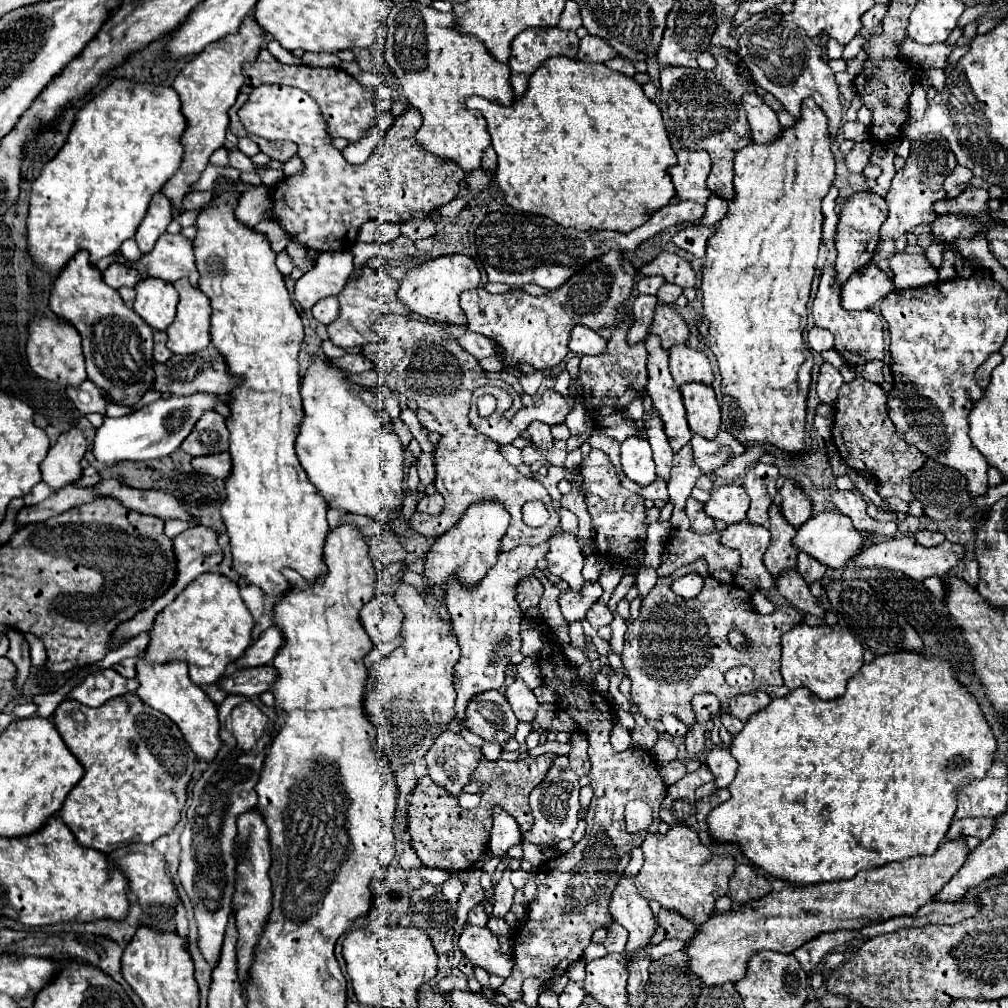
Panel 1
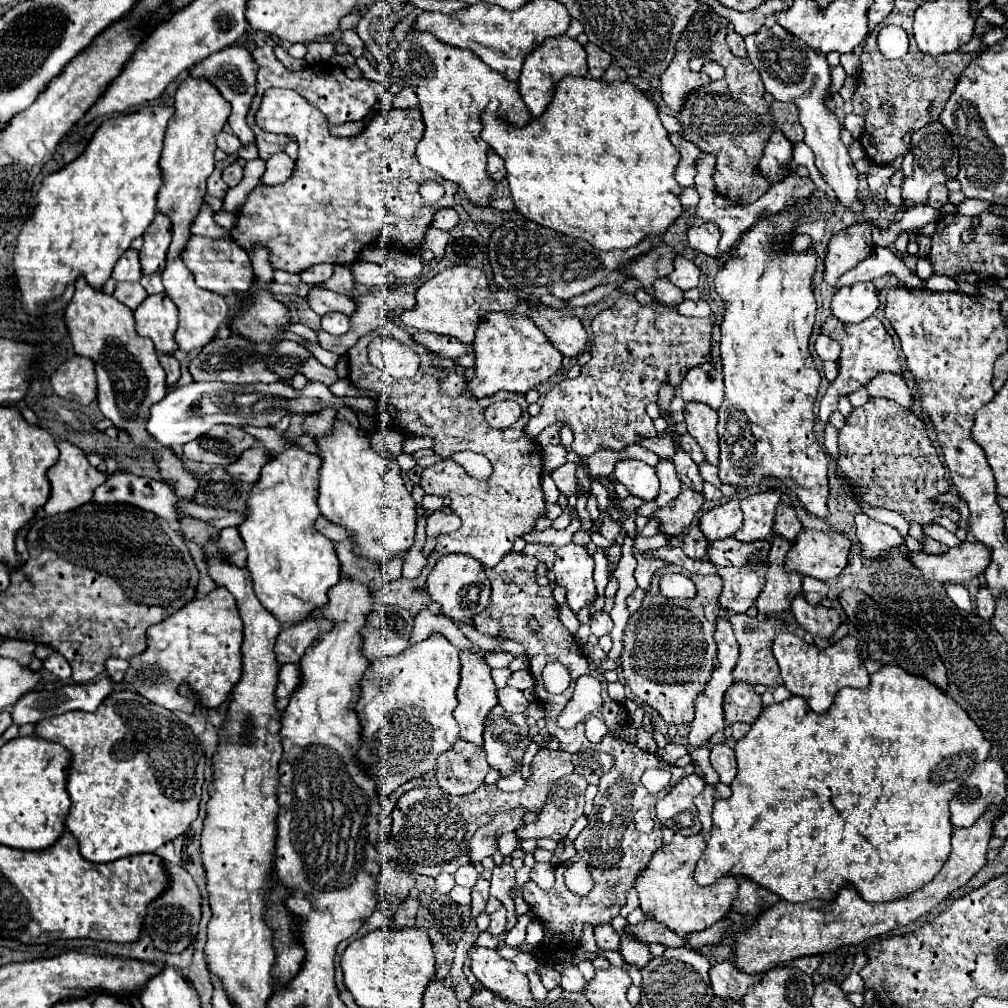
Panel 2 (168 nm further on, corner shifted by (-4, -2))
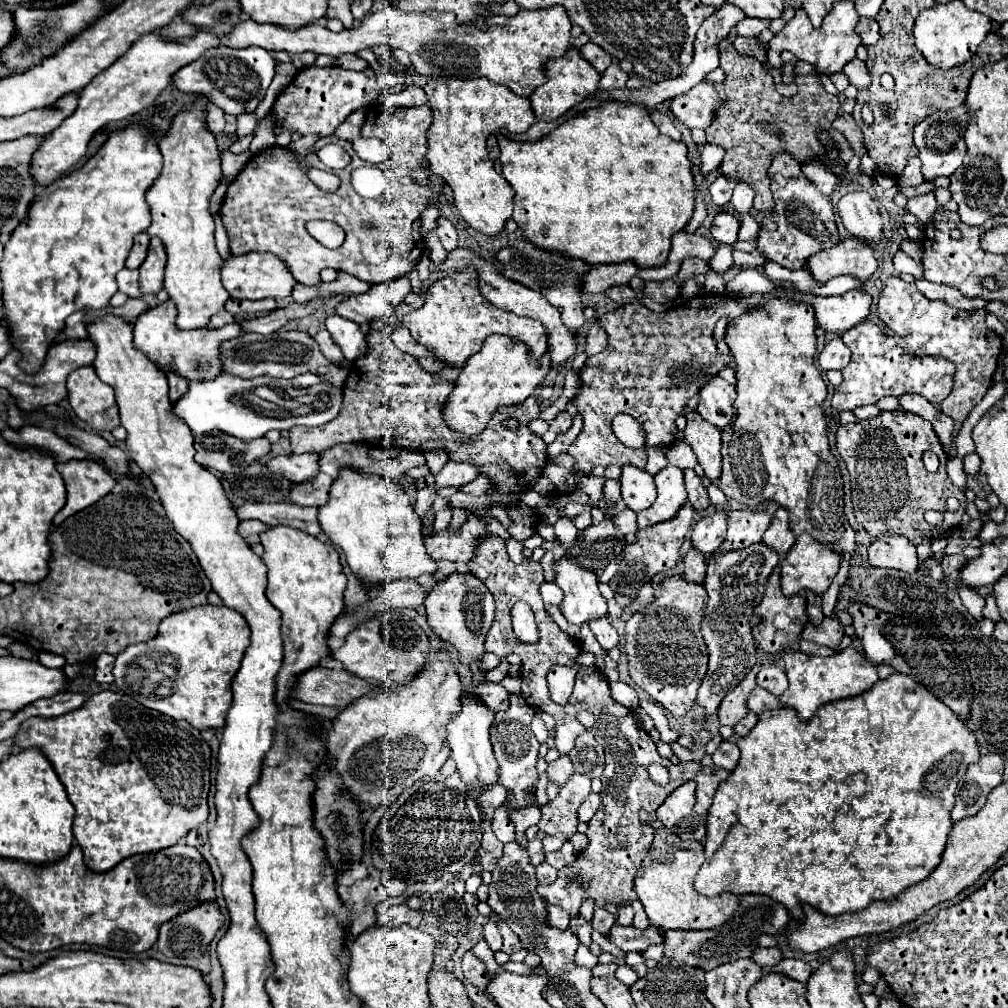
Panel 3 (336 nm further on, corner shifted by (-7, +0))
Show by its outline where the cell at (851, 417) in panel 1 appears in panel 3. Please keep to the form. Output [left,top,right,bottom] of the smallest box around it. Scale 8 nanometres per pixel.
[836,408,966,544]

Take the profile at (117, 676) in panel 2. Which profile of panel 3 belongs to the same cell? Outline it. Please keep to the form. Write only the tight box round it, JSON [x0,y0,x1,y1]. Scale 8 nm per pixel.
[94,654,116,682]

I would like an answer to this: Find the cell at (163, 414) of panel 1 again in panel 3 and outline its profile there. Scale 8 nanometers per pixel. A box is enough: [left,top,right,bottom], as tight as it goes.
[172,374,342,440]

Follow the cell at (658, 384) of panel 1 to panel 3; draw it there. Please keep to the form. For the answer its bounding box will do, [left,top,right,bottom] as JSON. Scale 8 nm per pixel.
[684,470,710,510]

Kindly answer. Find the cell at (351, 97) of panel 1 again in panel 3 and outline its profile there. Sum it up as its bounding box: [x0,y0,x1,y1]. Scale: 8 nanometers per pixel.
[272,66,378,148]

